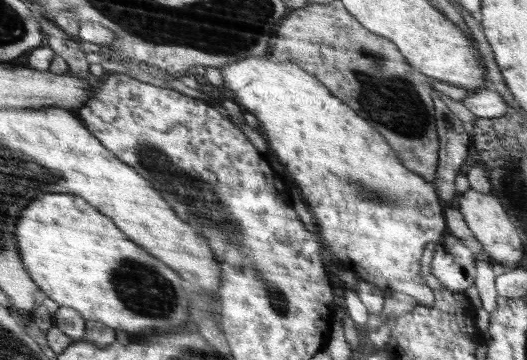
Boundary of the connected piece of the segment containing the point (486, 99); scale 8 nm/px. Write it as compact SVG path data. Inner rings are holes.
M480 88L475 93L468 93L462 103L479 118L499 118L509 110L510 101L492 88Z

